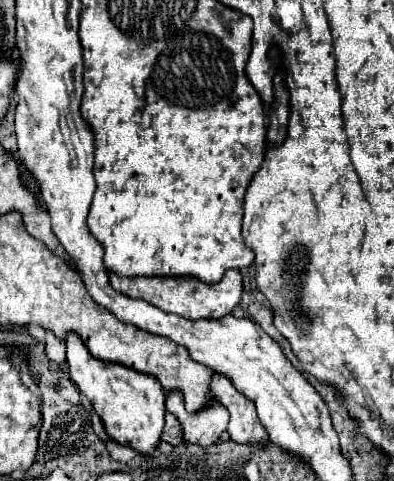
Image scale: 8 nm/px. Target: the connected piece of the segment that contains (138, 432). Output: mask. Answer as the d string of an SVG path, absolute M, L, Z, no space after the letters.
M68 335L66 347L70 379L100 415L108 437L120 445L136 449L142 455L152 455L160 443L166 413L166 393L160 383L152 375L132 371L130 367L92 359L84 343L80 343L74 335Z

